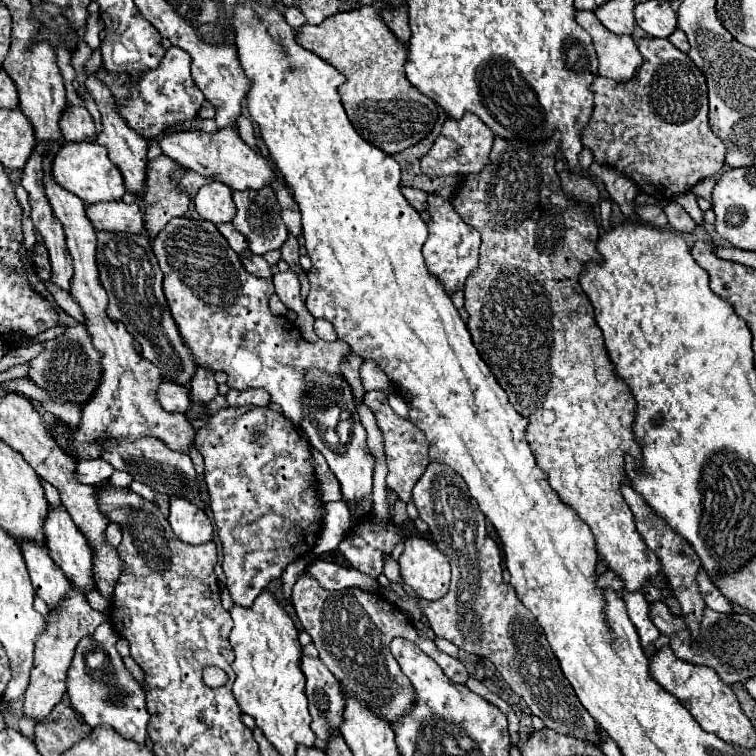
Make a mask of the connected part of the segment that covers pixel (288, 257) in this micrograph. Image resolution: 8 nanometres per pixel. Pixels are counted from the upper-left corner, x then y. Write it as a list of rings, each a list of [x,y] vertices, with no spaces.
[[[287,237],[287,241],[281,247],[281,259],[289,263],[291,271],[295,271],[297,275],[301,273],[301,265],[299,265],[299,243],[297,243],[297,239]]]

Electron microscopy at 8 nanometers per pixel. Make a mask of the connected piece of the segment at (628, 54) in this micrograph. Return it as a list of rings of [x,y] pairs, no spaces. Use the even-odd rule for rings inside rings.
[[[577,11],[575,21],[591,35],[599,59],[599,75],[629,81],[639,71],[639,51],[629,35],[615,35],[601,25],[593,11]]]

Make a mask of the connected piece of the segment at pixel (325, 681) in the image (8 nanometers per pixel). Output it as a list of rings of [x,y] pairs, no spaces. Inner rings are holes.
[[[301,655],[301,671],[305,675],[305,695],[309,699],[311,729],[317,735],[317,745],[323,745],[327,733],[339,733],[339,721],[343,715],[341,683],[321,663],[321,659]]]

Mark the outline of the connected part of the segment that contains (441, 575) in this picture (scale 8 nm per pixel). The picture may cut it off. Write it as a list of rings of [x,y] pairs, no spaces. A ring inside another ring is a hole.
[[[409,537],[399,557],[403,583],[413,589],[417,597],[435,601],[449,589],[451,567],[447,557],[439,553],[437,545],[425,537]]]

